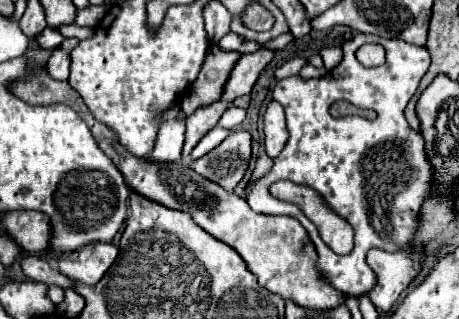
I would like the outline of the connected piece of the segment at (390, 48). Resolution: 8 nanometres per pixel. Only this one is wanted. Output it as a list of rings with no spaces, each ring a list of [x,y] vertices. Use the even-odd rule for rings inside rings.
[[[356,33],[342,45],[342,50],[342,63],[326,76],[302,81],[296,75],[276,83],[272,95],[286,111],[290,137],[286,147],[274,159],[270,171],[252,183],[244,197],[256,213],[296,217],[308,229],[316,245],[320,273],[344,295],[360,297],[376,283],[376,275],[366,265],[368,249],[380,247],[396,251],[412,241],[418,223],[416,217],[430,187],[430,165],[424,155],[424,139],[420,133],[410,129],[404,117],[404,107],[428,71],[430,55],[426,47],[414,47],[401,39],[386,39],[366,33]],[[364,43],[382,45],[386,50],[386,62],[378,67],[364,67],[356,58],[356,51]],[[340,99],[352,101],[362,109],[374,109],[378,117],[374,121],[362,117],[334,119],[328,109]],[[278,179],[288,179],[296,185],[314,189],[336,215],[346,219],[354,229],[352,253],[336,255],[320,239],[318,229],[298,205],[274,199],[268,185]]]

